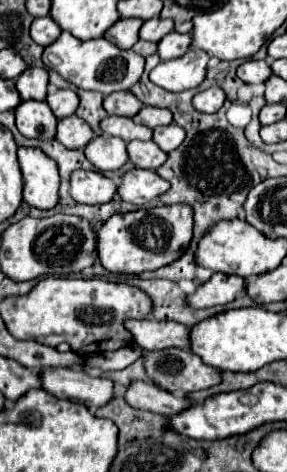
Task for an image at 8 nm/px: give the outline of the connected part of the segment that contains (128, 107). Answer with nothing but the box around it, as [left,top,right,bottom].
[104,92,144,116]

